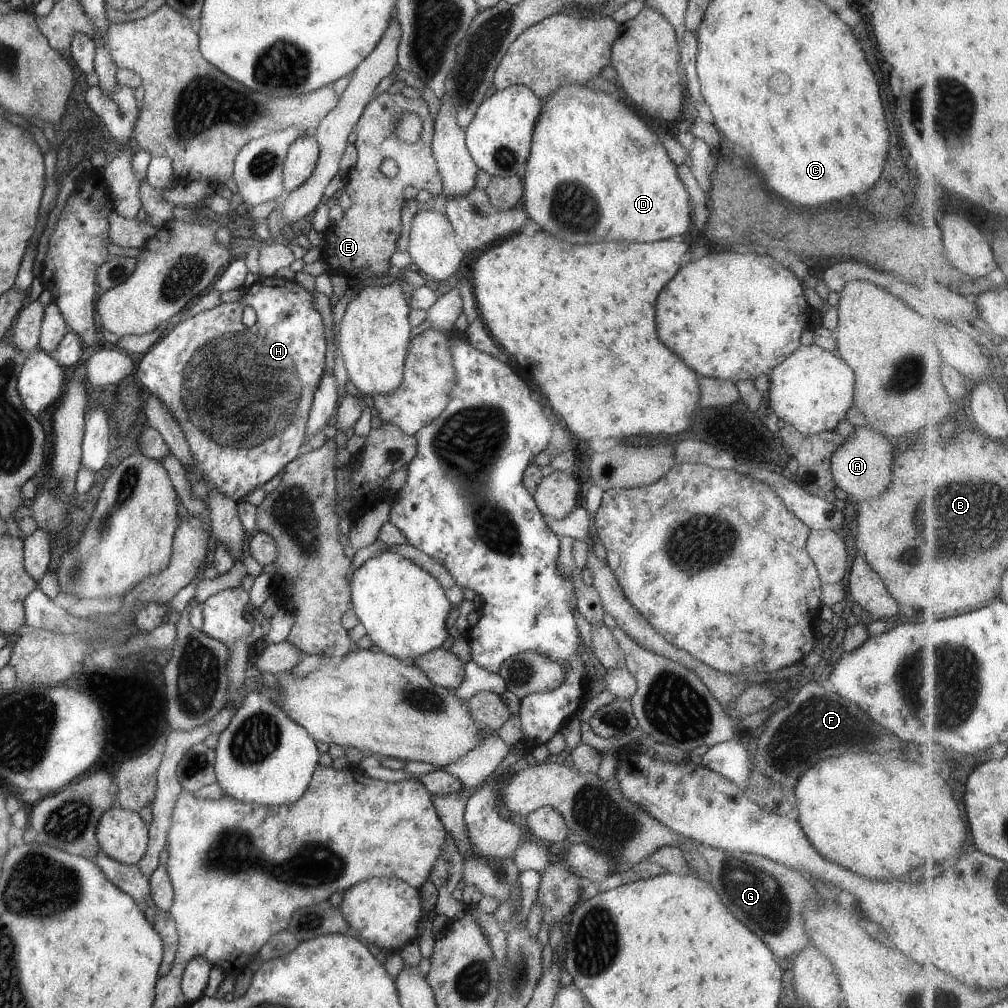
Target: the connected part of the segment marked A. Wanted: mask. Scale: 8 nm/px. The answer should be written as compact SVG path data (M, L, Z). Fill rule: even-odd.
M855 426L843 444L835 449L830 461L830 471L834 486L847 494L848 500L859 502L885 491L891 480L892 457L898 443L892 439L875 433L869 426Z

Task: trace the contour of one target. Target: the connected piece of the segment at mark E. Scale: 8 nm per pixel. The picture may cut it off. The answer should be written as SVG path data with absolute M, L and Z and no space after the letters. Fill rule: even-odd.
M383 92L372 97L365 105L359 120L355 123L356 162L345 173L344 190L351 200L351 205L343 213L339 222L327 226L324 233L324 243L321 250L321 260L332 272L344 276L361 272L361 268L369 270L369 274L376 277L388 270L389 258L395 249L395 242L401 231L401 207L404 199L401 194L413 180L435 180L435 194L443 190L441 176L437 170L435 158L431 152L434 133L434 118L429 112L427 104L421 98L408 99L400 93L389 94ZM413 112L421 118L421 136L413 144L399 142L393 128L401 114ZM383 160L394 160L397 164L397 174L387 178L379 172L379 165Z

